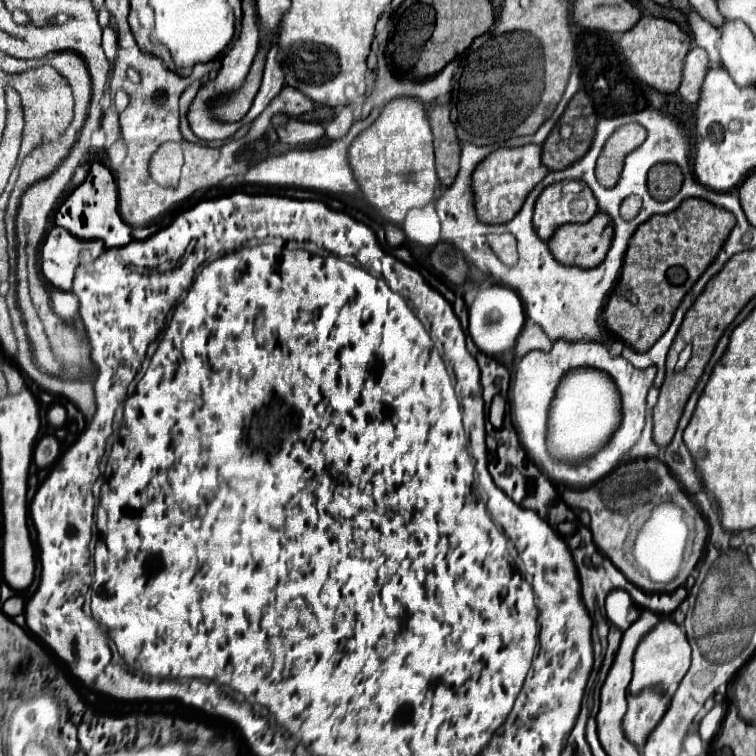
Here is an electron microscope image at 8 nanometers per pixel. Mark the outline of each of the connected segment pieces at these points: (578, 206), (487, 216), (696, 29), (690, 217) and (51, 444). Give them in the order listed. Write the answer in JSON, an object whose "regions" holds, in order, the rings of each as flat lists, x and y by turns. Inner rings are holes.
{"regions":[[[564,181,546,187,536,201,534,227,544,241,548,241,560,225,586,223,598,211,590,187,584,187,580,193,562,193,562,187]],[[524,145,524,147,504,147,490,153,474,171,474,201,478,217,484,223,508,223,524,205,528,193,548,175,548,169,542,165,542,145]],[[688,11,686,13,686,19,688,19,688,25,692,29,692,35,694,35,694,41,698,47,706,49,708,51,708,57,710,57,710,63,712,65,718,65,718,39,720,39,720,31,716,27,712,27,708,21,700,19,700,15,696,15,696,11]],[[698,197,686,199,672,213,654,215,642,223,630,239,622,267,622,281,632,287,638,303,630,303,622,295,614,293,604,309,608,329,620,339,628,341,628,345,632,345,636,351,648,351,670,327,674,311,682,303,684,295,716,259,734,225,736,217,730,211]],[[44,435,34,449,34,461,40,469,50,467,58,459,58,455,60,455,60,443,54,435]]]}

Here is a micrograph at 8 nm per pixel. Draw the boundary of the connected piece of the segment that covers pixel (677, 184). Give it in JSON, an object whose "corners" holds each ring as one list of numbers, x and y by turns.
{"corners":[[658,163,648,173,648,191,656,201,674,197,682,187,684,175,674,163]]}

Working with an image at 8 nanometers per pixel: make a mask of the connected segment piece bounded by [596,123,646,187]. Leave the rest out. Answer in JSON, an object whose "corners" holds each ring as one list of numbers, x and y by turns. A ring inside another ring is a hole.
{"corners":[[628,123,608,139,596,167,598,181,604,187,614,187,618,183,626,155,632,153,636,147,640,147,644,139,646,129,640,123]]}

